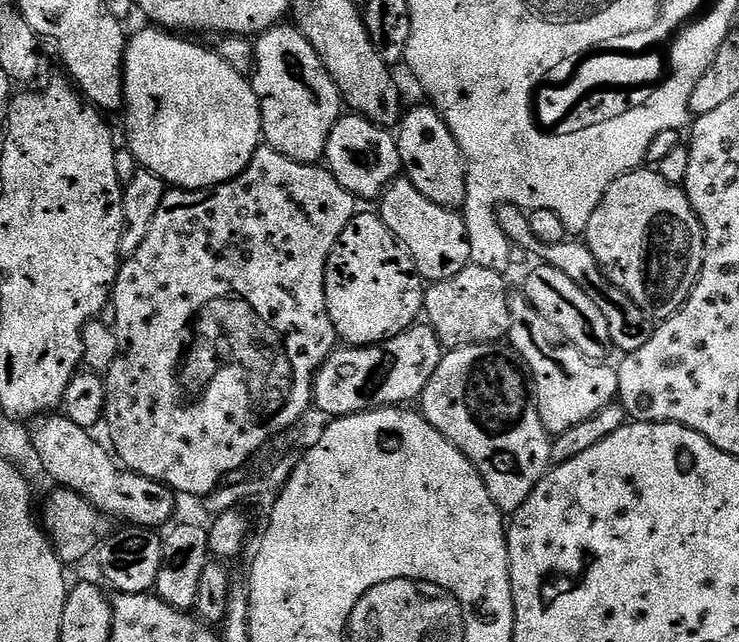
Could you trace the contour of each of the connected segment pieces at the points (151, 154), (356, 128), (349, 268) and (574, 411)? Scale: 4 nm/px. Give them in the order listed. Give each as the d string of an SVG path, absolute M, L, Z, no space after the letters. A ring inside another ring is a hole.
M147 26L136 37L127 41L124 49L124 106L122 117L128 123L128 140L126 147L132 151L137 165L142 168L149 168L154 174L158 174L165 182L165 185L177 188L212 188L215 184L225 184L227 180L232 180L254 158L254 154L262 146L262 114L260 113L260 103L256 97L255 90L251 83L242 74L230 70L226 62L211 47L203 48L200 44L191 44L191 39L180 34L173 34L168 30L161 30L156 26Z
M355 114L341 115L340 120L334 126L334 130L330 130L330 138L328 139L328 151L326 153L326 167L331 172L332 177L338 181L349 194L356 197L357 201L372 200L379 201L384 195L388 185L401 175L400 155L398 154L398 146L396 145L396 136L387 128L381 128L380 125L372 120L367 120L365 116Z
M357 211L346 230L342 230L326 262L324 285L330 322L334 322L337 337L348 346L367 348L370 344L380 344L383 340L394 338L417 323L424 311L426 281L417 274L410 254L394 238L392 231L380 221L375 211Z
M513 295L508 305L510 326L507 339L530 373L538 418L542 418L542 426L548 431L549 437L554 438L570 430L570 426L578 426L578 422L586 422L586 418L594 418L598 410L619 397L618 374L611 363L586 358L582 350L558 338L548 320L534 310L527 296Z

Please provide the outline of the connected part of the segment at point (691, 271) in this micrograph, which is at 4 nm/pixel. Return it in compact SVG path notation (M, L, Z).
M644 166L612 183L602 202L598 202L598 210L594 210L590 226L582 236L594 258L598 258L598 266L602 266L606 278L610 278L610 282L614 282L614 286L625 292L641 310L660 322L669 320L688 301L702 270L704 227L690 206L687 194L681 185L666 182L659 171Z

